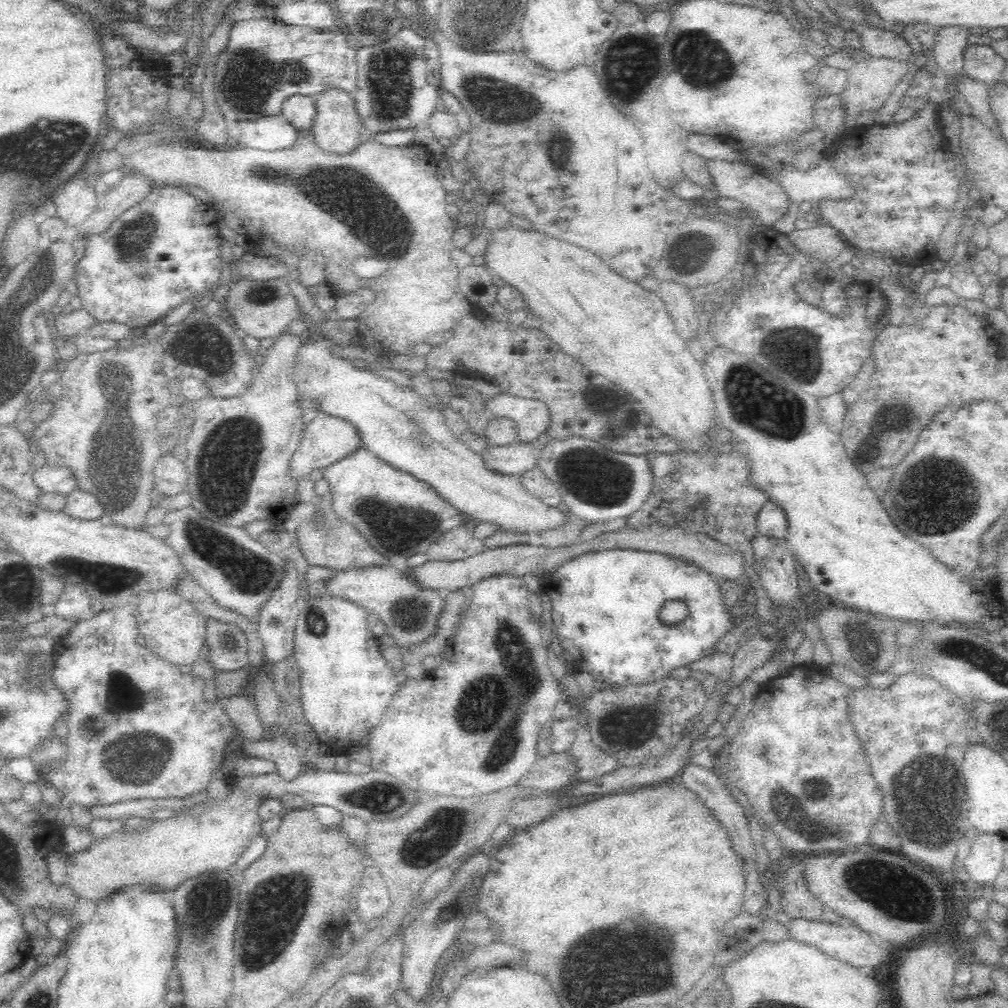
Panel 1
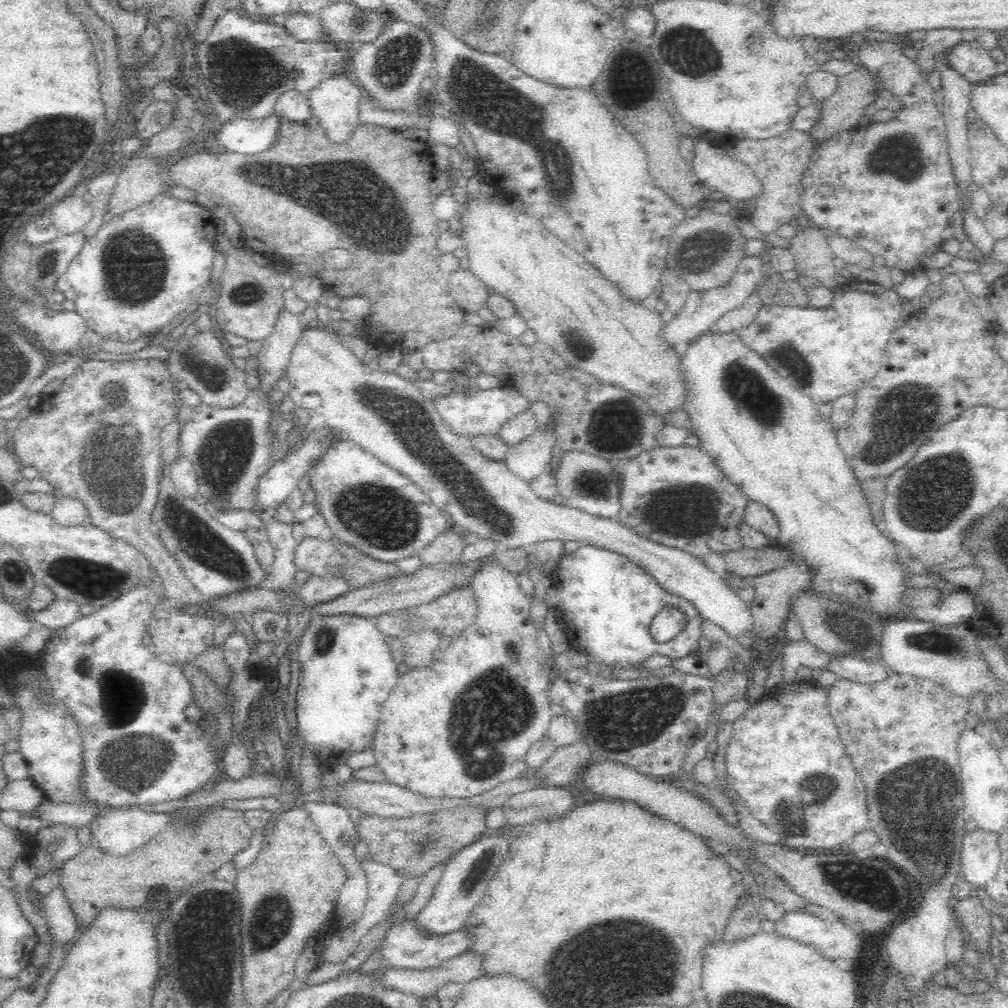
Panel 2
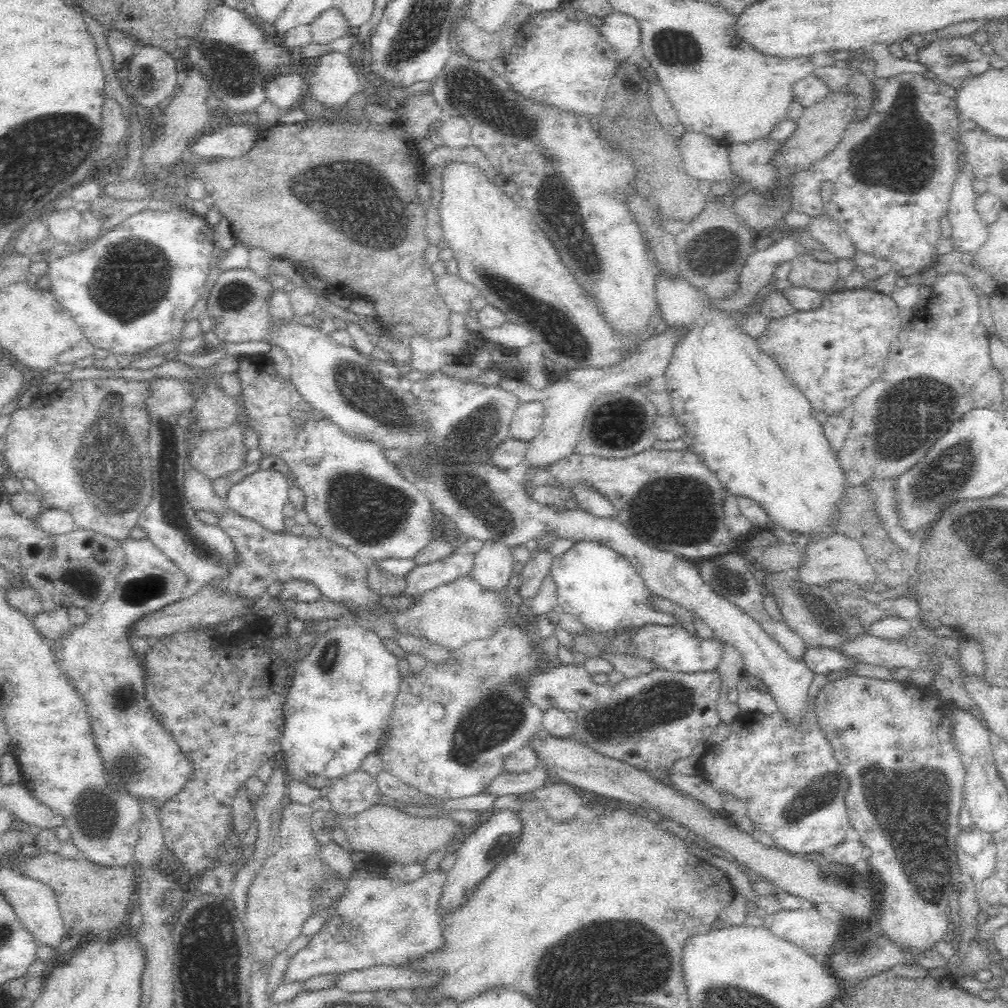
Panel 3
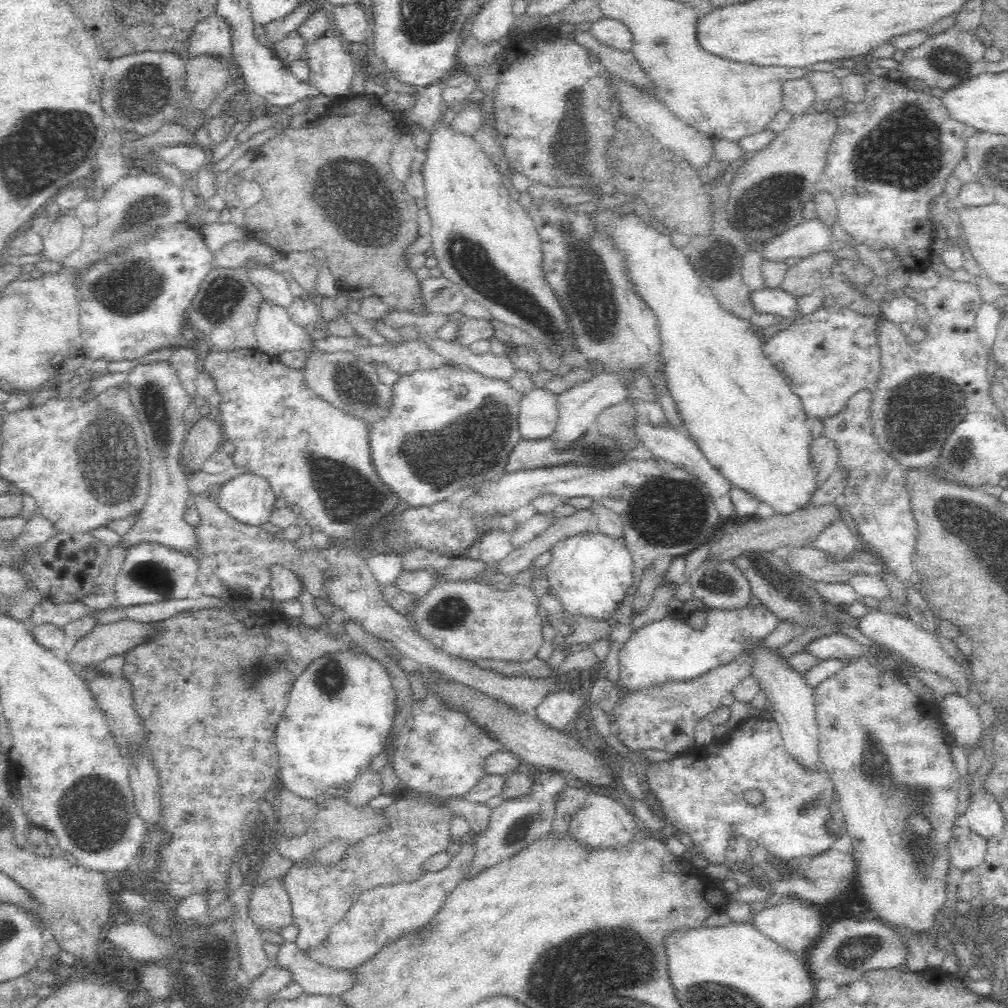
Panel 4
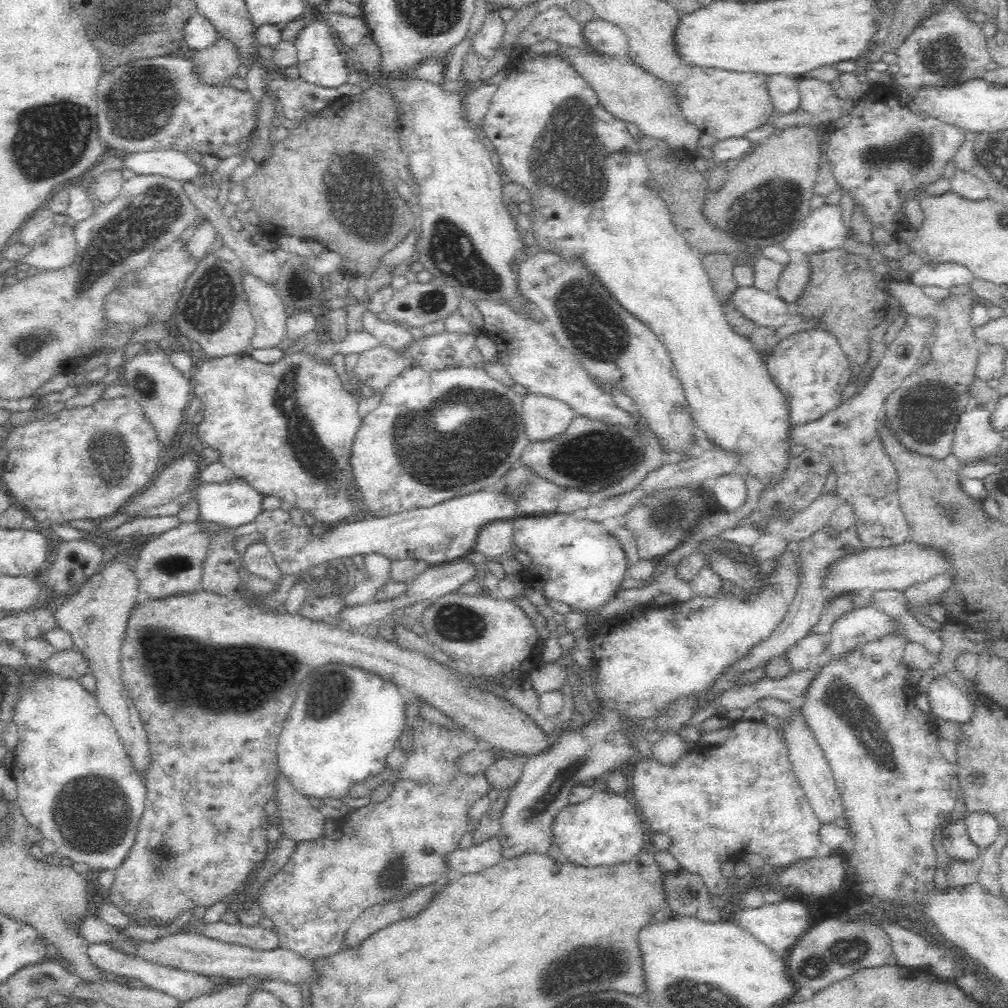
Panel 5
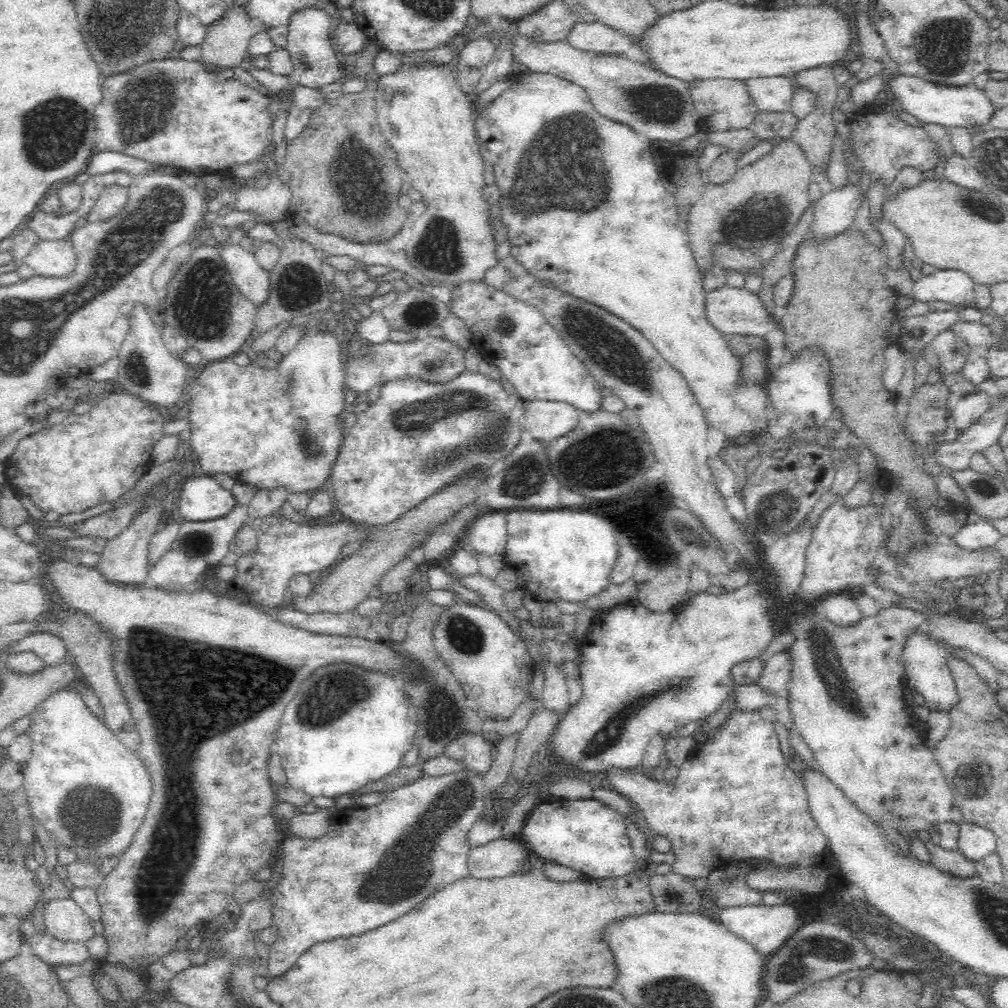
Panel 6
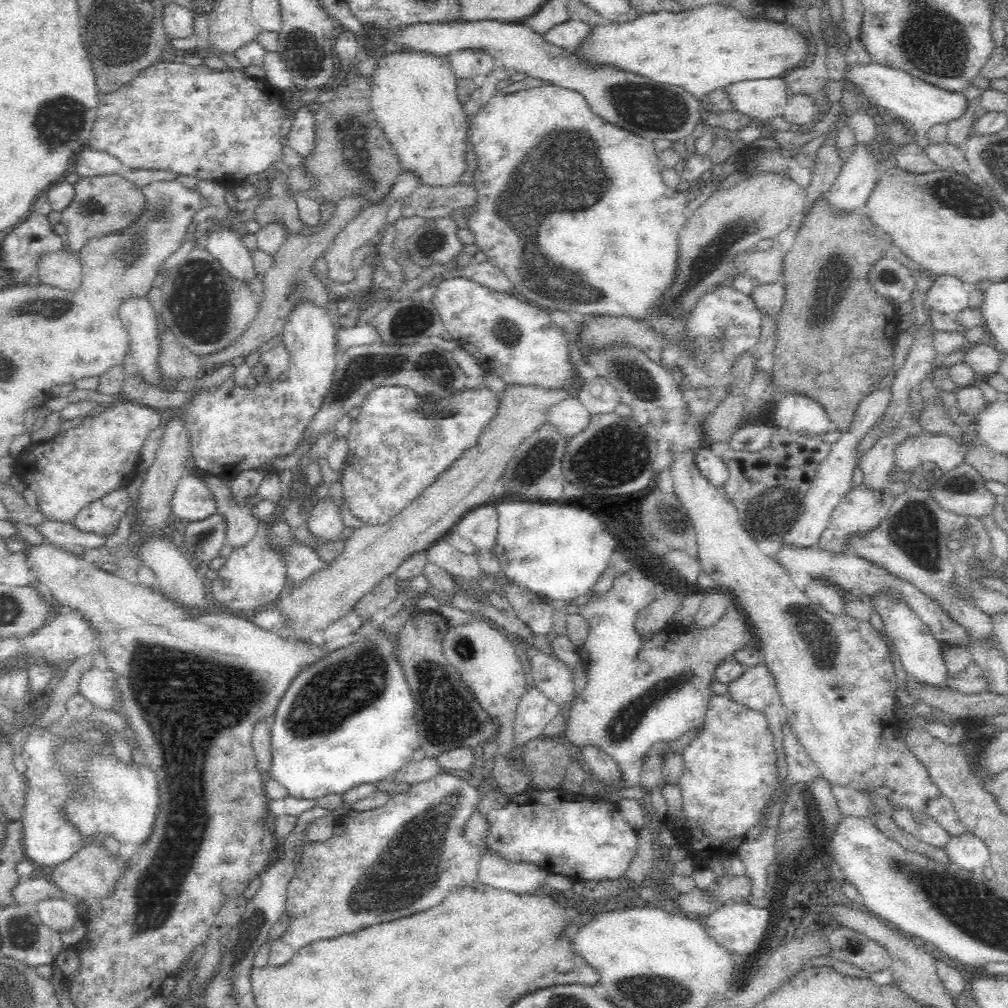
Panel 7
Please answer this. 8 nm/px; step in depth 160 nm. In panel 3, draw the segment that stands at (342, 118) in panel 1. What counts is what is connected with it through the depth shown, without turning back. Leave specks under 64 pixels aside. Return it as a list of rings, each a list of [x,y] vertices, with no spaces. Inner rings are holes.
[[[331,51],[321,55],[319,65],[310,75],[310,96],[332,112],[339,111],[354,96],[366,92],[348,54]]]

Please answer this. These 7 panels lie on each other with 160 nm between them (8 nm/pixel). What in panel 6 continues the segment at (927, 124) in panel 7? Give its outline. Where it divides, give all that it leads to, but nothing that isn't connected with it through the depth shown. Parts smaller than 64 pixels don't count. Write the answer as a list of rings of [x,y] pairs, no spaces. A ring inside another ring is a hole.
[[[896,75],[891,81],[893,93],[900,103],[899,109],[907,111],[922,123],[938,124],[944,128],[960,128],[968,132],[989,128],[994,116],[1002,110],[985,89],[974,83],[963,86],[943,86],[932,84],[912,76]]]

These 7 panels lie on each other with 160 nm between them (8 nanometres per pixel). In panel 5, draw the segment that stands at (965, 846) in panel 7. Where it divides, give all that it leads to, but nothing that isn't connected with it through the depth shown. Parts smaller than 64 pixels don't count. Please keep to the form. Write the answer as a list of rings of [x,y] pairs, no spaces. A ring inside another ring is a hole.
[[[974,810],[962,818],[970,838],[982,849],[987,848],[998,836],[1001,824],[991,812]]]

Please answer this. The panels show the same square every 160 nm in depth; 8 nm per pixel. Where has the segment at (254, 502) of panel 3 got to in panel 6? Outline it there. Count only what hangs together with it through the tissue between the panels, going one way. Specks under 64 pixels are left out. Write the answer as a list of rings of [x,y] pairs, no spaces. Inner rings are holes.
[[[191,476],[180,493],[175,516],[181,520],[211,521],[231,514],[239,505],[239,495],[224,488],[212,477]]]

